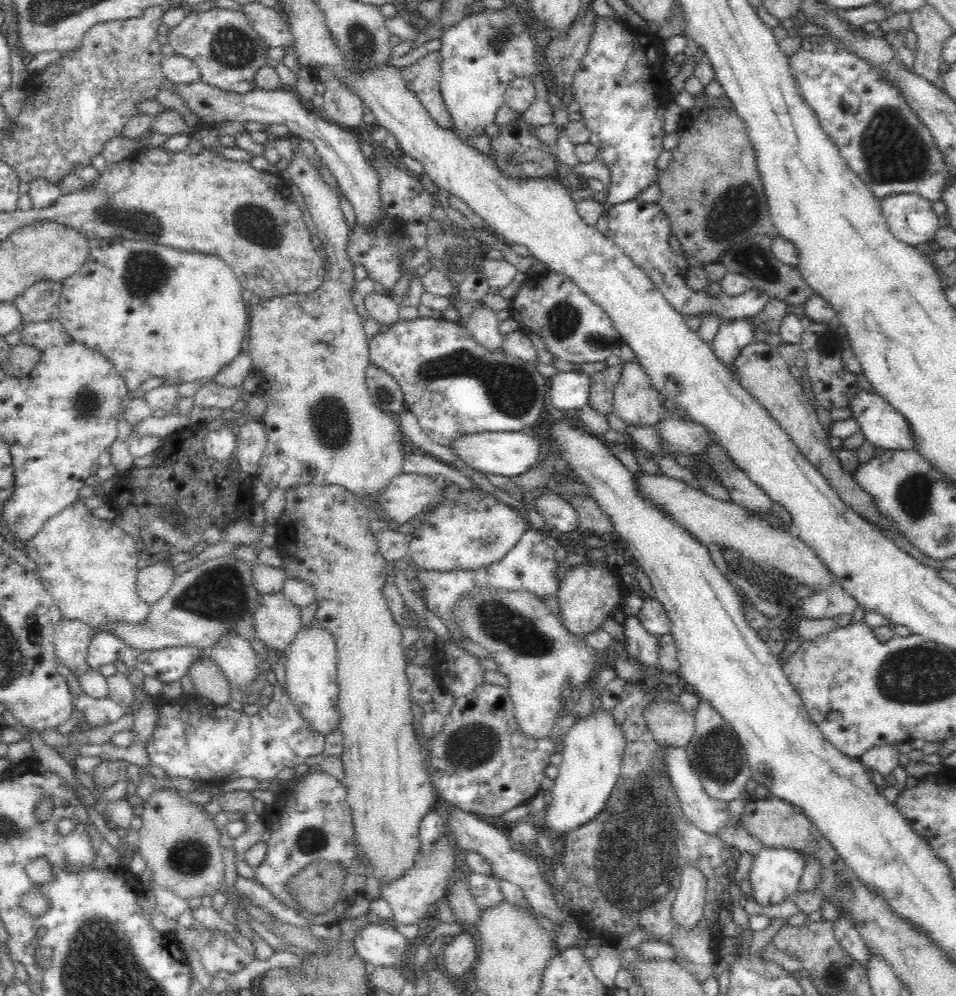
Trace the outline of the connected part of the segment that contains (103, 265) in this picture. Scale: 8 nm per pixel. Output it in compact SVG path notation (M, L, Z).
M89 239L89 259L83 264L75 275L65 278L62 283L62 295L59 298L60 315L58 322L64 331L80 344L100 352L125 381L130 392L142 390L147 385L156 382L174 382L178 385L194 382L202 378L215 378L215 375L224 366L230 364L241 352L241 346L247 339L249 331L248 304L242 298L242 288L234 271L218 256L200 254L200 252L184 252L179 248L167 247L163 244L143 240L114 239Z

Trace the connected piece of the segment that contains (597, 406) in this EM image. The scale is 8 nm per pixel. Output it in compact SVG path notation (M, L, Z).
M622 366L606 367L589 378L589 402L600 415L613 414L614 387L622 375Z

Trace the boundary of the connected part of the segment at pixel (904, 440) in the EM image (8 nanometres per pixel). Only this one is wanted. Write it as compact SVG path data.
M860 389L849 400L864 437L879 451L915 450L916 435L906 417L876 392Z

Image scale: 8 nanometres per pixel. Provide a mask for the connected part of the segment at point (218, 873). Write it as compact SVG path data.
M155 791L145 800L142 828L139 830L139 852L152 872L152 884L164 887L180 898L212 895L224 885L223 848L213 816L204 814L201 806L190 804L172 792Z

